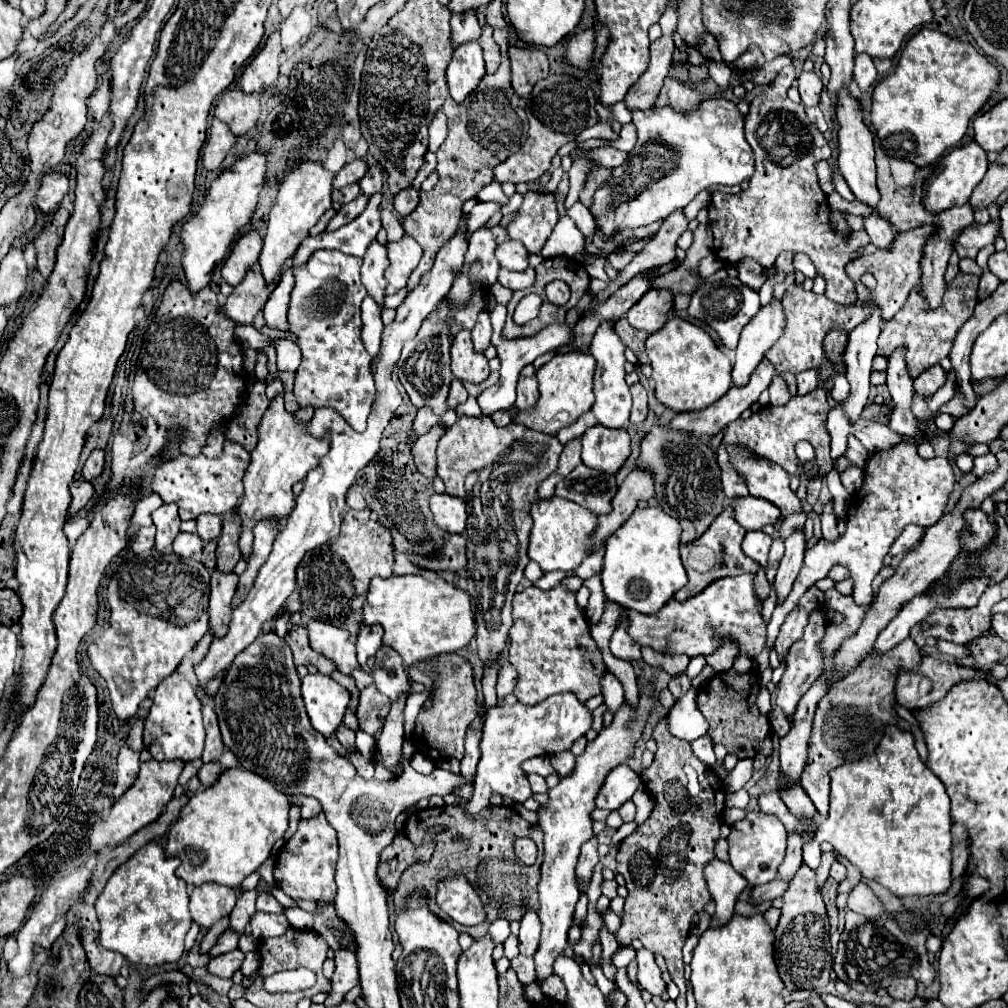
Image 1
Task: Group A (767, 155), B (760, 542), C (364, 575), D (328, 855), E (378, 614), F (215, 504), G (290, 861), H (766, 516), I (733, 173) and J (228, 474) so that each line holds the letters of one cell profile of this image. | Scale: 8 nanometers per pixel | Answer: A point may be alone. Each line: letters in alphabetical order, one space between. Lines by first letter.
A
B
C
D G
E
F J
H
I

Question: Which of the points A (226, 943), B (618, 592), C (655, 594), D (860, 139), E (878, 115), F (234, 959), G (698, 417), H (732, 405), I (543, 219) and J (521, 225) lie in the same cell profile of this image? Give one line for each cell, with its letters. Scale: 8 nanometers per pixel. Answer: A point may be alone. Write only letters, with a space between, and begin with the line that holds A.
A
B C
D
E
F
G H
I J

